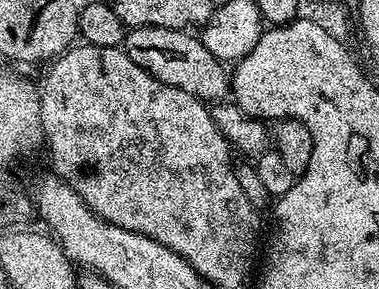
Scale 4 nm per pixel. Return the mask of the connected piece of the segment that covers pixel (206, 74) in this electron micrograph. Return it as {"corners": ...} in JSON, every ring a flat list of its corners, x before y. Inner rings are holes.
{"corners":[[131,28,126,31,123,51,147,74,151,74,159,82,167,86,175,86,179,90,187,90,196,100,221,102,230,95,231,76,226,65,201,44,200,39,192,31,179,28]]}

